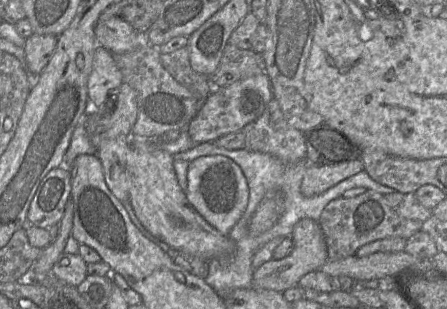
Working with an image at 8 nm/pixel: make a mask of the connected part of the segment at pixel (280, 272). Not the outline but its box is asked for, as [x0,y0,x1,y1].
[251,218,328,293]

